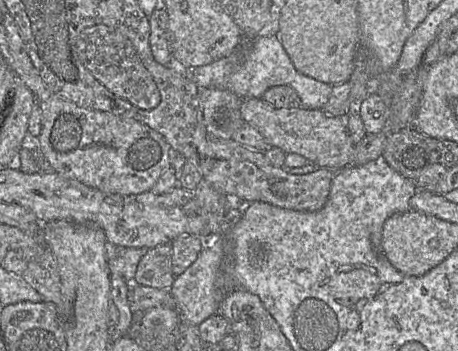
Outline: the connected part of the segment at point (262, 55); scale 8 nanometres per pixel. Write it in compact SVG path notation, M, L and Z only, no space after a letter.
M277 35L257 37L249 42L243 41L242 45L233 54L210 64L191 69L190 77L199 88L226 89L240 98L262 98L267 89L273 86L288 85L297 93L301 103L300 107L308 109L322 109L332 92L331 85L315 80L296 70Z

